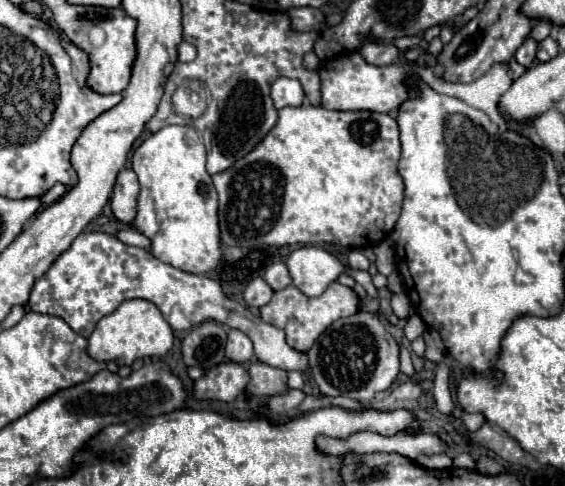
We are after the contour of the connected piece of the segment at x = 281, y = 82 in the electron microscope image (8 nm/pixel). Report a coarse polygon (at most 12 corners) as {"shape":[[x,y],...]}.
{"shape":[[277,78],[271,86],[275,108],[301,106],[299,80]]}

